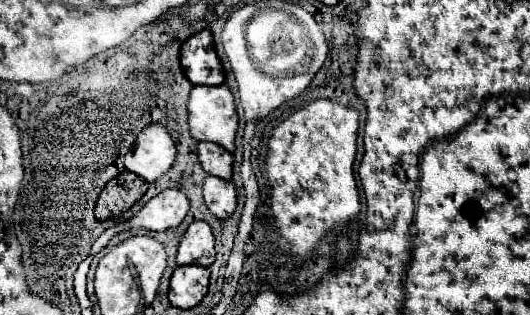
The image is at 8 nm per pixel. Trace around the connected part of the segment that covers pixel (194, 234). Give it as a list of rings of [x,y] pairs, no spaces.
[[[193,222],[181,242],[179,242],[179,252],[177,252],[177,264],[187,266],[187,264],[199,264],[199,266],[211,266],[215,260],[215,238],[205,222]]]

